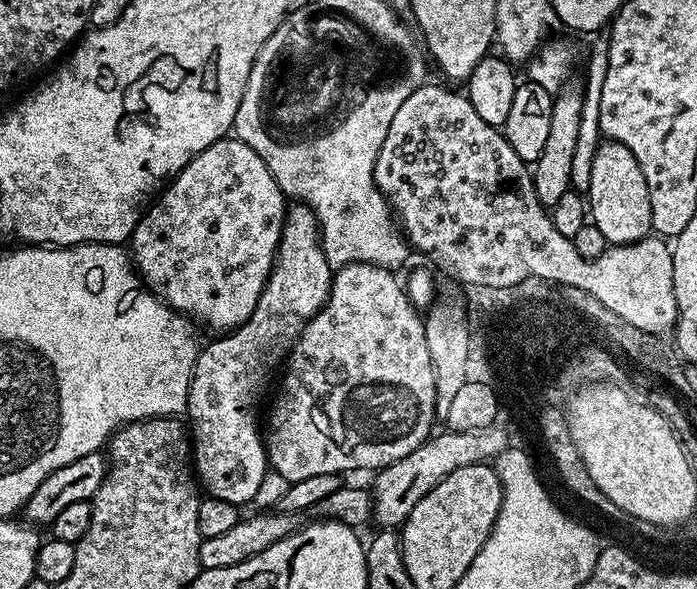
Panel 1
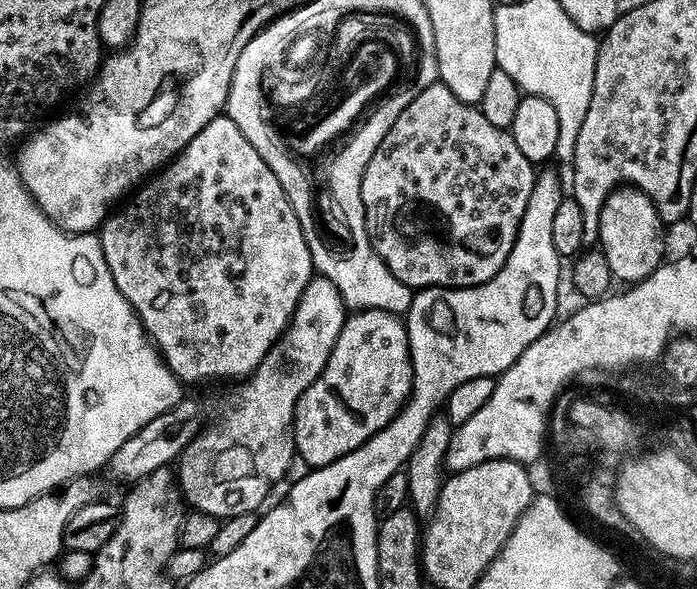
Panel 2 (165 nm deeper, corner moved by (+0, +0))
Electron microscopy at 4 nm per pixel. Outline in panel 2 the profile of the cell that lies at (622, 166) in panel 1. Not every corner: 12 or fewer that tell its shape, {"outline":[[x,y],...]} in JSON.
{"outline":[[641,188],[600,211],[599,251],[631,286],[665,263],[664,231]]}

